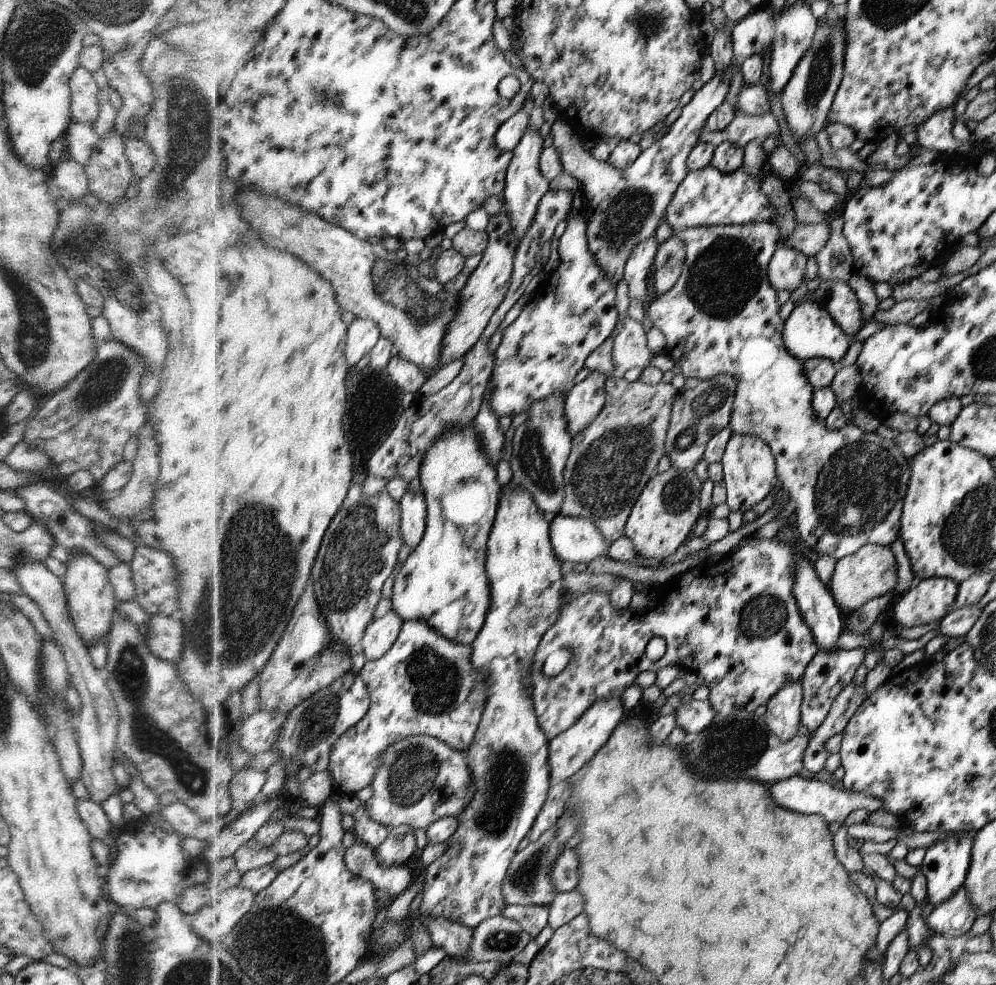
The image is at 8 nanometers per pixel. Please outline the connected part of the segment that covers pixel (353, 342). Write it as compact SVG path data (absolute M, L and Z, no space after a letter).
M357 317L350 325L346 358L352 369L372 351L383 337L381 326L374 319Z

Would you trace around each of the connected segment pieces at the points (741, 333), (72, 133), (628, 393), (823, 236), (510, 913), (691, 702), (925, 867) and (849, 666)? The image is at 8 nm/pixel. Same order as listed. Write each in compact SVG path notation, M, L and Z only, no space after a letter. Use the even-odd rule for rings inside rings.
M756 222L756 224L748 224L744 226L743 229L737 229L732 225L716 225L716 226L692 226L692 228L684 228L684 230L672 230L672 235L676 236L676 238L680 238L682 242L685 242L685 247L688 253L685 255L685 264L684 264L684 272L680 276L680 280L677 281L677 284L674 285L666 294L662 294L662 296L656 297L645 310L646 314L655 328L658 328L666 338L666 348L664 352L668 354L670 358L674 361L675 368L677 371L683 374L685 379L698 379L698 380L710 380L711 378L724 375L724 376L732 376L732 378L736 378L736 392L734 392L734 399L732 400L732 412L730 412L730 428L732 428L733 434L754 434L754 436L758 436L758 438L762 439L762 442L768 443L769 447L772 448L773 455L776 456L776 464L777 464L777 477L782 482L783 490L788 490L788 494L793 502L793 510L796 511L796 522L798 526L798 530L800 531L800 537L804 542L806 542L806 547L811 548L812 552L815 556L827 555L832 556L837 562L846 557L847 555L857 553L858 550L862 548L862 546L868 545L870 542L873 544L878 544L879 546L890 546L892 542L894 542L894 538L899 538L898 530L901 530L901 515L902 510L904 509L904 501L905 495L908 493L909 489L909 479L910 479L910 466L909 459L902 454L901 448L897 445L894 440L889 440L886 438L882 438L882 436L878 435L875 432L864 432L864 430L860 430L858 426L854 426L853 423L848 423L844 428L840 430L828 430L826 427L825 420L818 420L816 416L814 416L813 411L813 394L816 390L813 388L813 384L810 383L810 380L806 378L806 370L805 370L805 362L797 360L793 355L789 354L788 350L784 350L785 342L782 342L782 338L784 337L784 332L782 331L782 320L780 320L780 316L778 316L778 310L776 310L776 292L774 292L773 286L770 286L769 282L769 263L772 254L775 254L777 251L777 246L779 245L779 229L773 224L769 222Z
M72 122L66 130L68 136L67 156L74 158L81 166L88 166L88 160L98 146L99 137L94 124L90 122Z
M624 377L607 378L604 384L606 400L602 412L598 412L590 424L571 436L571 451L566 461L563 477L565 497L560 514L571 517L586 517L592 520L608 543L624 535L625 525L632 515L633 506L639 500L645 486L657 472L660 458L664 456L666 434L672 414L676 390L672 384L647 385L640 379L629 382Z
M829 222L802 226L797 224L794 234L790 234L788 240L782 240L780 245L790 246L798 252L802 252L807 258L813 258L826 246L831 232Z
M506 905L501 912L506 918L514 919L529 933L532 939L548 924L549 907L540 905Z
M694 698L683 700L674 712L677 726L692 734L706 728L717 717L709 701Z
M955 832L952 836L947 836L945 840L932 844L927 849L924 861L920 866L920 871L927 880L928 887L927 898L930 900L930 906L938 906L952 898L958 890L965 885L966 874L970 870L970 862L973 861L974 833L964 832L960 835Z
M854 648L854 650L822 650L813 661L802 678L803 700L801 705L801 726L807 728L809 732L816 731L816 728L824 722L836 696L848 686L856 675L860 664L863 664L868 651L864 648Z

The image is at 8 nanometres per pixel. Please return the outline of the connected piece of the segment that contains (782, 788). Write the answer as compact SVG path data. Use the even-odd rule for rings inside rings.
M800 776L769 784L769 788L770 796L772 796L777 806L804 815L816 814L822 816L829 824L832 824L832 822L844 824L847 816L857 809L864 808L864 810L873 813L882 808L882 802L878 802L878 798L872 798L872 796L866 796L866 794L858 794L858 792L850 792L850 790L846 790L841 785L834 786L826 782L820 782L820 780L806 780L806 778L801 778Z

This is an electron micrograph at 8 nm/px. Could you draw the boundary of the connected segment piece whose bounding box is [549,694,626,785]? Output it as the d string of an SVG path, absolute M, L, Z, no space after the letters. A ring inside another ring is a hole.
M610 694L608 699L596 702L576 724L549 740L549 781L555 785L570 780L608 742L614 729L624 720L625 709L622 694Z

